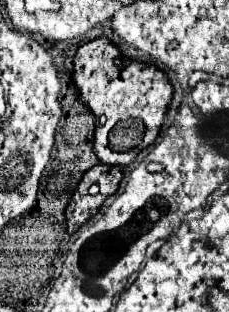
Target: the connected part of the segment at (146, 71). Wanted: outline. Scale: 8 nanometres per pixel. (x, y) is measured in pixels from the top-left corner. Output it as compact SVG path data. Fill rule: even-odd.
M95 38L77 48L73 60L73 84L79 92L79 98L91 108L99 108L99 126L95 128L93 152L103 164L129 166L135 156L149 146L163 124L167 104L171 100L173 88L167 76L155 66L147 66L141 62L127 62L123 68L115 64L117 46L107 38ZM117 130L117 148L111 148L111 134Z

